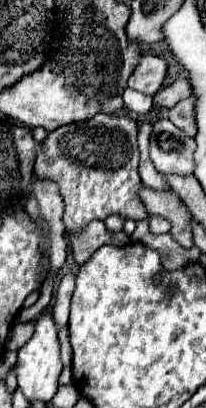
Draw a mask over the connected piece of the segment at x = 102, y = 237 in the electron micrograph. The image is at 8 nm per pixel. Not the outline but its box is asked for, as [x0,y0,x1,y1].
[67,221,131,265]

